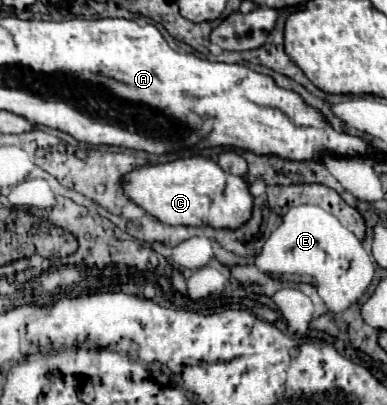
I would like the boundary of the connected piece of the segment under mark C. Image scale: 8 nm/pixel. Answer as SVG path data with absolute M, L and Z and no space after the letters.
M202 156L136 168L124 176L124 190L134 204L170 226L208 224L212 228L236 230L252 216L254 196L250 194L248 182L224 172L216 162Z

